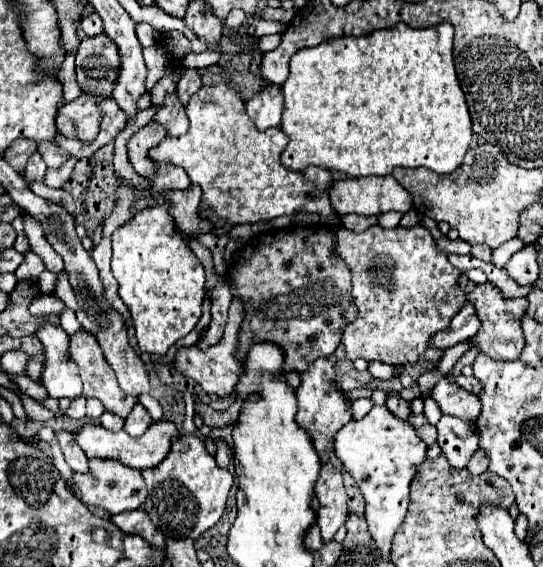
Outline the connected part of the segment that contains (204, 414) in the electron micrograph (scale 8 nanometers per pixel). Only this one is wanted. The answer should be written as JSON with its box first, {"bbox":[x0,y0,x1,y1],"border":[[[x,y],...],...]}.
{"bbox":[195,401,241,429],"border":[[[235,401],[227,411],[219,413],[219,411],[211,409],[211,407],[205,405],[205,403],[195,403],[195,411],[197,411],[199,417],[203,419],[203,423],[209,425],[209,427],[217,427],[217,429],[233,427],[235,421],[237,421],[237,415],[239,415],[239,407],[241,407],[241,403]]]}

